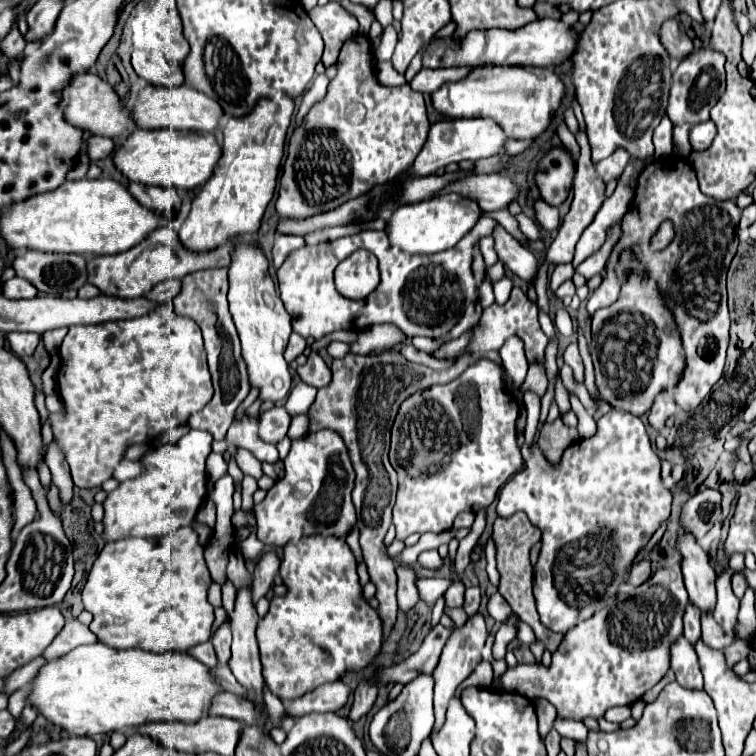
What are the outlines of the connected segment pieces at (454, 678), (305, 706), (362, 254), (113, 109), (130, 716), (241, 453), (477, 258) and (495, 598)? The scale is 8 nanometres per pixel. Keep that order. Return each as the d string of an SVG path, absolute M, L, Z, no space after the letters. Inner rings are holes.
M474 614L472 618L468 618L468 622L462 628L456 628L450 638L446 640L446 646L442 648L442 656L438 666L434 668L432 676L434 676L434 714L436 714L436 722L434 722L434 730L442 728L444 724L444 716L446 716L446 708L448 708L448 700L454 696L456 688L474 672L474 668L482 662L482 648L484 642L488 638L486 632L486 624L484 618L480 614Z
M336 680L334 684L322 684L312 692L308 692L306 696L300 696L298 700L288 702L286 716L296 720L310 712L336 712L346 704L350 692L352 690L346 688L346 684L340 680Z
M356 250L342 260L334 272L336 290L350 300L366 298L380 280L376 256L368 250Z
M82 72L70 78L70 86L66 86L66 92L62 92L60 108L70 124L98 136L120 140L120 138L126 138L132 130L136 130L136 124L128 116L128 110L120 102L118 94L110 88L110 84L106 84L102 78L90 72Z
M102 642L90 646L78 646L58 660L46 662L28 690L28 704L36 708L50 724L74 736L94 736L106 732L124 732L146 722L194 722L206 716L212 698L220 692L214 684L210 670L188 656L186 652L144 652L144 650L116 650Z
M238 450L236 452L236 464L238 464L240 470L248 476L254 476L254 478L260 478L262 476L261 462L252 454L252 452L246 452L246 450Z
M474 246L474 276L476 276L476 288L480 287L487 267L484 266L484 262L482 262L482 254L478 252L478 246Z
M494 592L494 594L490 596L486 610L488 610L488 614L494 618L494 622L502 622L502 620L506 620L506 618L512 614L512 608L508 606L508 602L506 602L498 592Z

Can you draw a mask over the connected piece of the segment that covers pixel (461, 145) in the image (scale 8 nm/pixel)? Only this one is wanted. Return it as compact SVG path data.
M472 118L472 120L440 120L440 122L436 122L436 124L432 124L430 126L430 134L428 134L428 140L426 140L426 144L424 144L424 148L422 148L422 152L416 156L416 160L414 160L414 166L410 166L408 168L408 172L406 174L402 174L402 176L408 176L410 172L418 172L418 176L432 176L436 170L440 170L440 168L446 168L448 164L452 164L452 162L462 162L462 160L480 160L480 158L490 158L490 156L496 156L500 150L502 150L502 144L506 142L508 138L506 138L506 134L504 134L504 130L494 122L494 120L490 120L490 118Z

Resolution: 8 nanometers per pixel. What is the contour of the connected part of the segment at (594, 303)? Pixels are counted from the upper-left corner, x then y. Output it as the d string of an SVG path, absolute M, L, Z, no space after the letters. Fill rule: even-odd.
M610 274L610 276L604 278L602 284L590 294L590 298L588 298L588 312L594 314L596 310L600 310L600 308L604 308L604 306L614 304L616 298L618 298L618 294L620 294L620 282L616 280L614 274Z

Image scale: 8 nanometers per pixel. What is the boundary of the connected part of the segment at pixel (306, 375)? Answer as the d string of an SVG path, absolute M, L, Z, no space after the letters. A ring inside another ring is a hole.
M312 352L312 354L308 356L308 362L298 368L298 374L300 374L300 378L302 378L306 384L310 384L310 386L314 386L314 388L324 388L324 386L328 386L330 380L332 380L330 368L326 366L326 362L324 362L316 352Z

